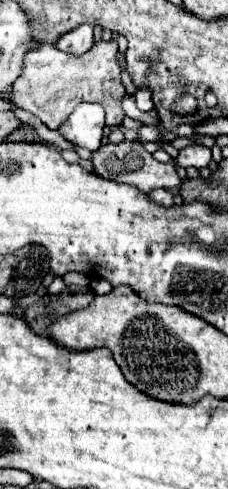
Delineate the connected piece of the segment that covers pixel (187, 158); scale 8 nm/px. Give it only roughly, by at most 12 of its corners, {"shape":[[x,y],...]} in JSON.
{"shape":[[188,144],[174,162],[204,168],[212,152],[204,144]]}

